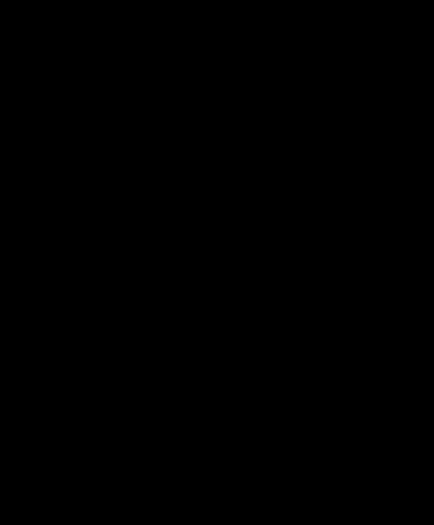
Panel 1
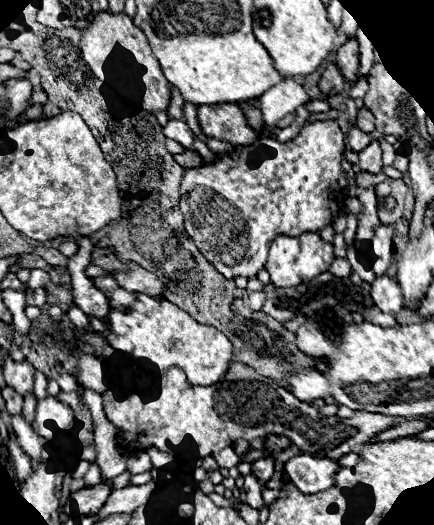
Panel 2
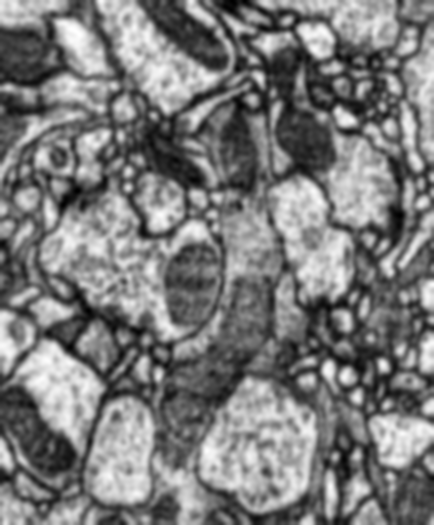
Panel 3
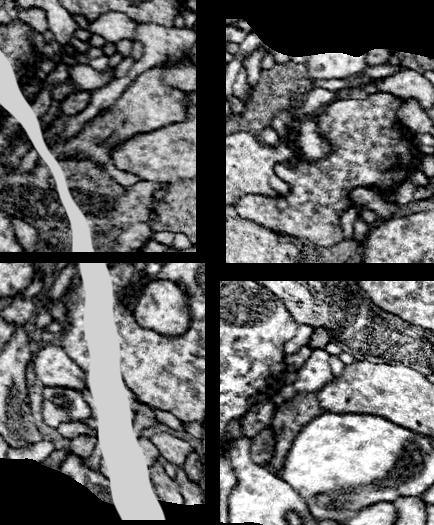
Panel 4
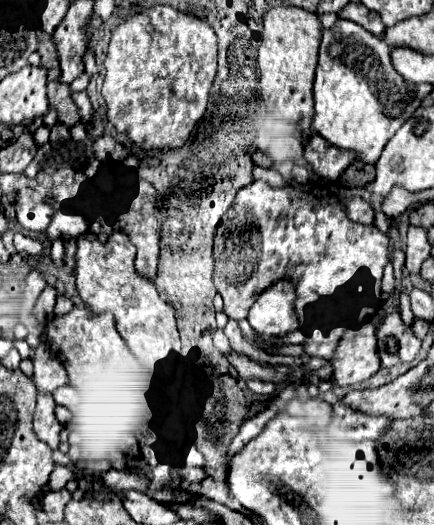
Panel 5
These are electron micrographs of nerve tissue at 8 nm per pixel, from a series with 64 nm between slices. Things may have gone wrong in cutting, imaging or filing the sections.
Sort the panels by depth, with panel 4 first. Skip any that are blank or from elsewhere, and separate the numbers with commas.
4, 5, 3, 2

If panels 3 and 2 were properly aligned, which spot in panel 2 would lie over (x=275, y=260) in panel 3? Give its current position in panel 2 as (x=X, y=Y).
(x=186, y=304)

